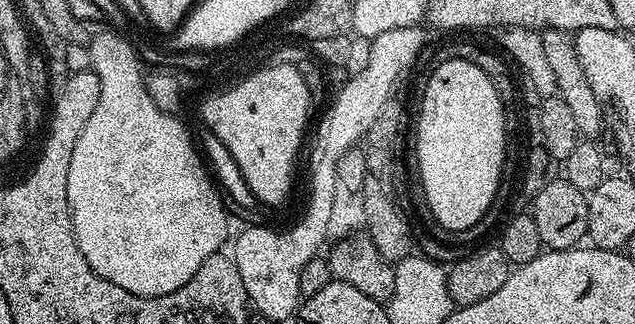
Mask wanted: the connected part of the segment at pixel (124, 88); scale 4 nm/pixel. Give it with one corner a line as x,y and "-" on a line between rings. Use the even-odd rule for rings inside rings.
107,31
90,38
87,54
101,84
101,97
77,137
69,163
66,197
71,229
82,256
99,276
134,295
173,293
201,269
208,257
220,254
219,246
227,239
224,196
183,119
153,105
145,80
135,83
135,63
141,57
134,47
119,34

